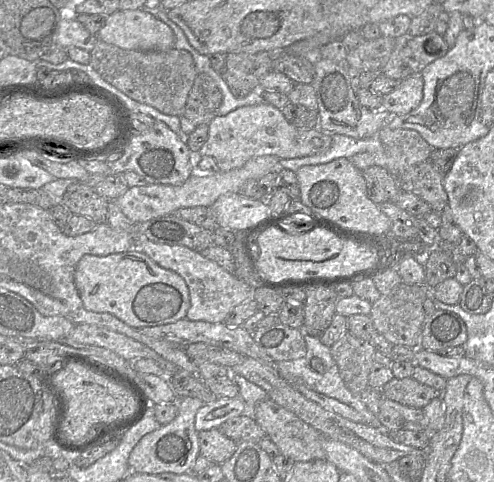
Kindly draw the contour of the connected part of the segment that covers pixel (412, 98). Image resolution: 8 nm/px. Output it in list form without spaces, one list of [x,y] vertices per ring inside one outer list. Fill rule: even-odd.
[[[411,74],[391,93],[383,96],[382,109],[391,115],[404,115],[416,109],[423,99],[424,81],[420,74]]]

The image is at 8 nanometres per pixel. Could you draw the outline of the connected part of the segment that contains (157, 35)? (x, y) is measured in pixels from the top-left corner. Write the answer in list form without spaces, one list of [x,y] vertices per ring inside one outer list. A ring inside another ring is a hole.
[[[142,9],[118,10],[109,15],[97,35],[98,39],[127,50],[167,51],[175,48],[171,28]]]

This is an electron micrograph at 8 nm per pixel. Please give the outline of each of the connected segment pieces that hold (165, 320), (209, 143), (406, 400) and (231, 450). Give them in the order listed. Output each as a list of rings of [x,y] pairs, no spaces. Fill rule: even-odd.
[[[139,250],[107,256],[86,254],[76,264],[74,283],[84,308],[109,313],[132,328],[167,325],[186,318],[189,290],[174,271],[159,266]]]
[[[263,102],[257,105],[243,106],[228,114],[217,115],[209,124],[208,139],[200,149],[202,156],[211,156],[215,159],[220,171],[229,171],[240,168],[247,161],[264,155],[272,155],[279,159],[293,159],[305,157],[303,146],[298,143],[298,129],[283,115],[282,111],[273,105]]]
[[[394,377],[381,390],[383,398],[412,408],[422,409],[434,398],[442,398],[442,392],[418,382],[413,377],[403,379]]]
[[[217,428],[197,433],[199,455],[209,460],[212,464],[221,465],[230,459],[236,451],[237,443],[225,436]]]

